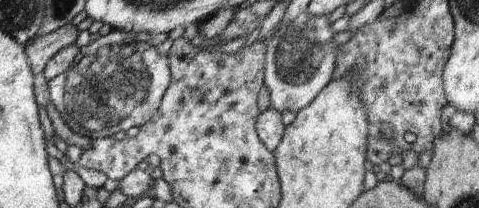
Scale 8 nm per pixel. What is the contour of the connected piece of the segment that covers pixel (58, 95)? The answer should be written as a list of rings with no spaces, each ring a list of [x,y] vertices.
[[[113,29],[106,37],[87,44],[69,70],[49,80],[50,102],[72,132],[93,140],[106,139],[134,126],[141,127],[151,120],[157,113],[169,84],[171,70],[167,56],[159,54],[157,47],[135,40],[127,31]]]

